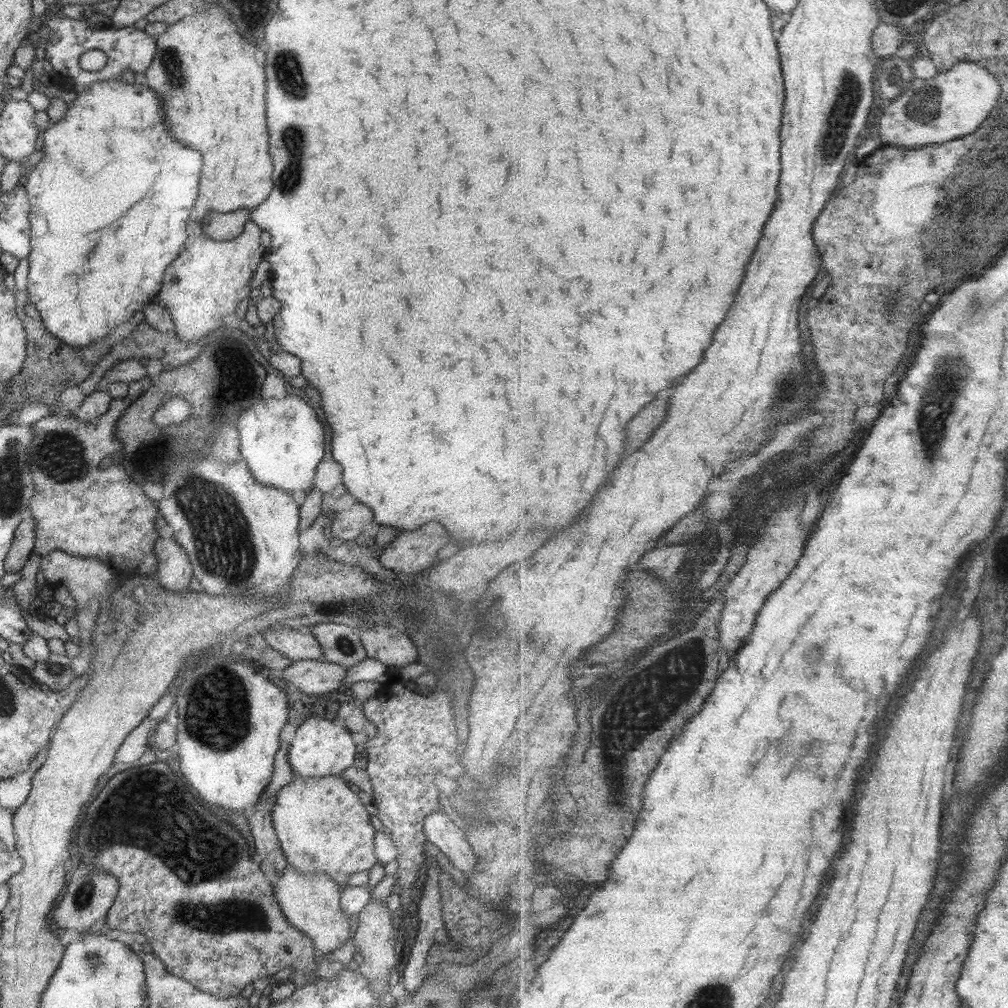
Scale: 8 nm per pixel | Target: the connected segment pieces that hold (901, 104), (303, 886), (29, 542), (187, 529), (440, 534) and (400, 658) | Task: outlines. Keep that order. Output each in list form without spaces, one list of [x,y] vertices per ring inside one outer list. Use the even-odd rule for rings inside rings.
[[[960,62],[929,80],[915,78],[911,86],[884,109],[879,122],[880,141],[883,145],[917,149],[973,134],[989,118],[1001,92],[999,79],[976,62]]]
[[[288,867],[277,874],[277,884],[273,886],[280,911],[286,921],[311,940],[317,955],[334,953],[351,937],[352,918],[346,915],[340,907],[340,885],[333,882],[326,874],[299,874]]]
[[[30,516],[26,520],[22,520],[15,533],[11,547],[4,558],[4,572],[17,572],[21,570],[25,560],[33,551],[33,541],[35,541],[35,521]]]
[[[203,454],[201,462],[195,462],[191,464],[189,460],[183,460],[179,462],[167,476],[165,476],[165,484],[163,484],[163,498],[159,501],[157,505],[157,512],[161,515],[161,518],[165,520],[167,526],[171,527],[173,530],[173,537],[175,543],[183,549],[184,553],[187,555],[188,561],[192,566],[192,575],[195,580],[199,582],[203,591],[207,594],[213,594],[216,597],[225,596],[244,596],[248,592],[252,591],[256,596],[265,597],[265,599],[281,599],[285,595],[290,586],[288,582],[290,581],[291,575],[297,568],[300,558],[302,558],[302,552],[298,548],[298,507],[295,501],[291,498],[291,493],[281,491],[275,487],[265,487],[262,484],[255,483],[255,479],[251,478],[245,462],[233,463],[233,466],[221,466],[221,463],[217,462],[207,462],[211,460],[209,456]]]
[[[429,522],[415,530],[415,532],[401,532],[389,546],[385,546],[383,554],[378,555],[381,566],[400,576],[412,577],[414,573],[421,573],[433,566],[438,560],[435,556],[437,550],[447,544],[447,534],[435,522]]]
[[[392,623],[357,631],[366,656],[391,668],[400,668],[419,658],[417,647],[406,632]]]

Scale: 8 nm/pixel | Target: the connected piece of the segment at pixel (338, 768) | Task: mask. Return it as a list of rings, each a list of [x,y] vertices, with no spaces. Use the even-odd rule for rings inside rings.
[[[311,716],[296,728],[287,753],[287,762],[295,777],[338,775],[349,768],[355,760],[355,741],[349,732],[332,721]]]

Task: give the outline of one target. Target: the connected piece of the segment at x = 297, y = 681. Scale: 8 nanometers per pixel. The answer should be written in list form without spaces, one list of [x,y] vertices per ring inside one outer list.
[[[293,661],[278,673],[280,680],[295,686],[303,694],[332,694],[340,690],[340,680],[346,669],[327,661]]]

